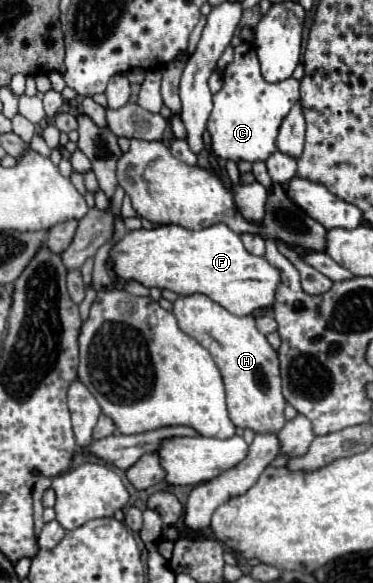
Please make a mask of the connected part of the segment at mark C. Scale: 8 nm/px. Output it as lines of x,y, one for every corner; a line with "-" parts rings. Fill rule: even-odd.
241,42
235,48
233,62
221,72
223,88
213,94
213,112
207,122
207,132
213,140
213,154
221,160
267,160
275,150
275,138
281,120
287,116
291,106
299,102
299,82
287,78
277,84
263,80
259,72
259,60
251,42

